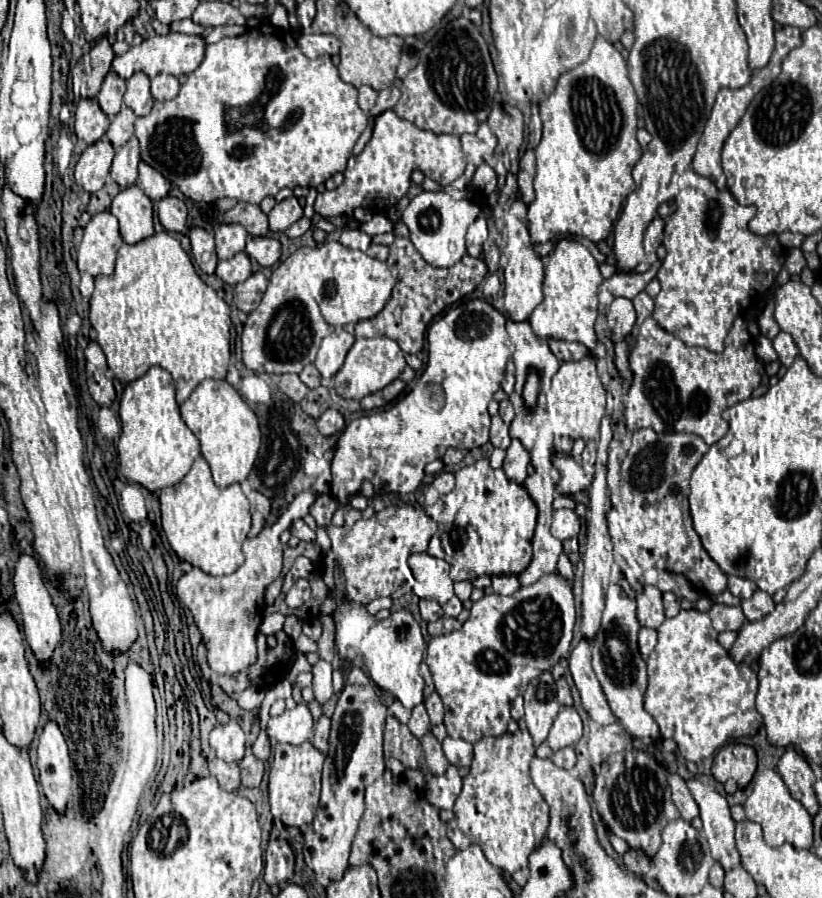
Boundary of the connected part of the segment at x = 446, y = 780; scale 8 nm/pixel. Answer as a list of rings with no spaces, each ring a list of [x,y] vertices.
[[[448,767],[444,775],[436,775],[426,783],[424,795],[438,809],[452,809],[462,791],[462,777],[457,767]]]

